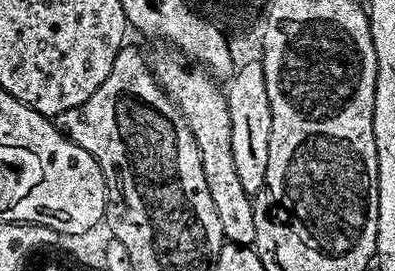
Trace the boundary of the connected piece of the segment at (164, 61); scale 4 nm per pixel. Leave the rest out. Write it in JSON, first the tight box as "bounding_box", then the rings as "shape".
{"bounding_box":[153,56,257,245],"shape":[[[159,56],[153,60],[155,80],[167,93],[167,97],[178,106],[179,113],[185,118],[197,142],[197,150],[201,154],[201,170],[205,170],[205,182],[209,186],[213,206],[217,206],[217,218],[221,218],[224,241],[229,244],[254,245],[257,225],[253,223],[253,196],[245,192],[237,178],[226,95],[206,71],[175,56]]]}

